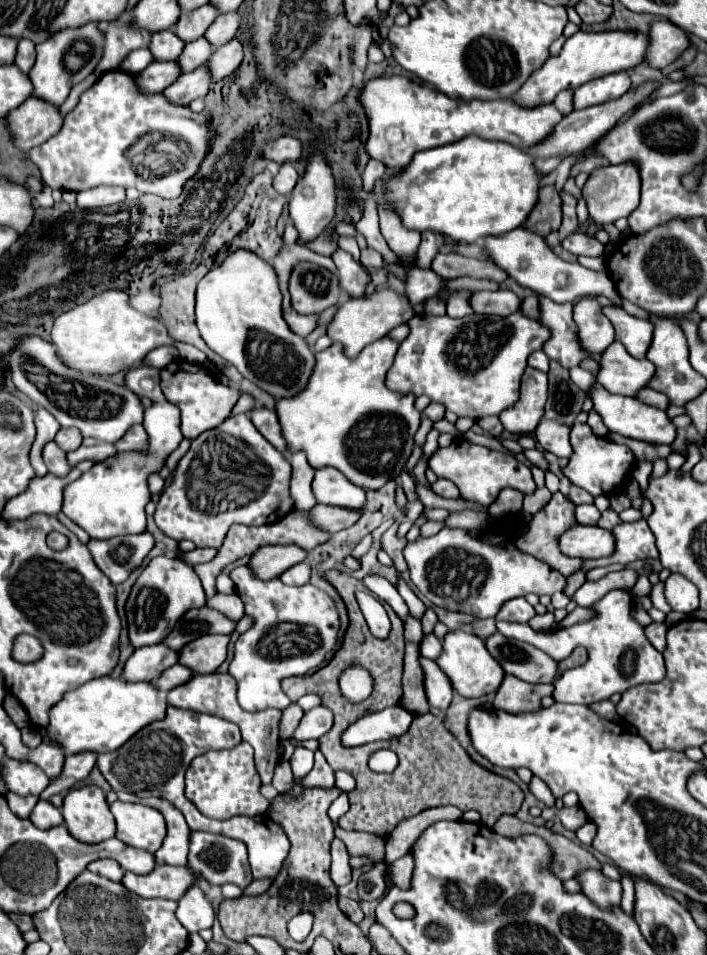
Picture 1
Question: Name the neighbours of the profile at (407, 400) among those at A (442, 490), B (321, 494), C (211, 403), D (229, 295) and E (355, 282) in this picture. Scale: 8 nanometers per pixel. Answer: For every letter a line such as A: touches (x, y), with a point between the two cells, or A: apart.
A: apart
B: touches (343, 475)
C: apart
D: touches (307, 382)
E: apart

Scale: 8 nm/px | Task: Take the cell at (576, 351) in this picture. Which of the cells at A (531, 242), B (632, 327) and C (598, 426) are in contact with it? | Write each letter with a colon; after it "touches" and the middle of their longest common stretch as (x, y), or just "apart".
A: touches (554, 301)
B: apart
C: apart

